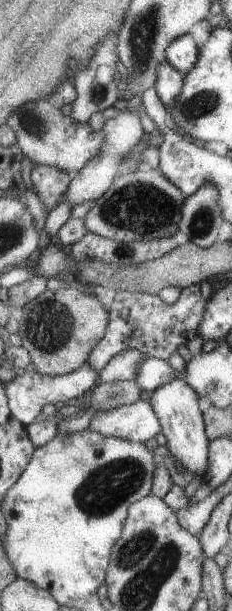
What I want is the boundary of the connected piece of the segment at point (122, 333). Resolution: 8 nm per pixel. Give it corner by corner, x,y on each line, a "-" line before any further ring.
199,284
182,290
181,300
169,305
161,296
143,292
119,291
114,299
111,314
111,325
106,338
95,348
89,363
101,373
111,360
129,350
141,350
150,358
169,359
177,353
179,346
187,347
191,340
199,335
199,330
207,313
207,298

